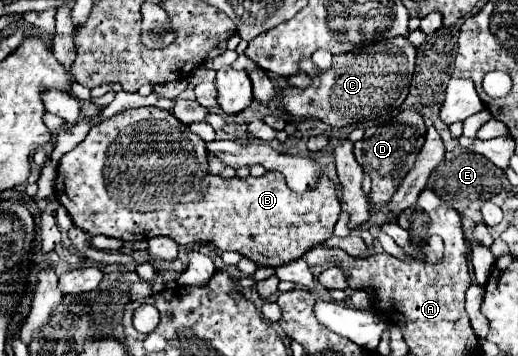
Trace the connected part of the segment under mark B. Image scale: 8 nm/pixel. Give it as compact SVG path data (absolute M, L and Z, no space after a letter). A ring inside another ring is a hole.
M133 107L95 125L83 143L61 157L55 179L55 197L67 209L73 223L91 235L105 235L121 241L147 241L165 235L179 245L213 241L219 251L237 251L257 265L267 267L291 263L303 257L311 247L325 243L341 213L333 181L327 175L321 177L315 189L301 195L291 191L283 181L283 175L275 171L257 179L217 177L217 193L203 193L203 175L207 175L207 151L201 137L193 135L189 127L177 121L169 111L159 107ZM155 127L159 127L159 131L151 133Z

